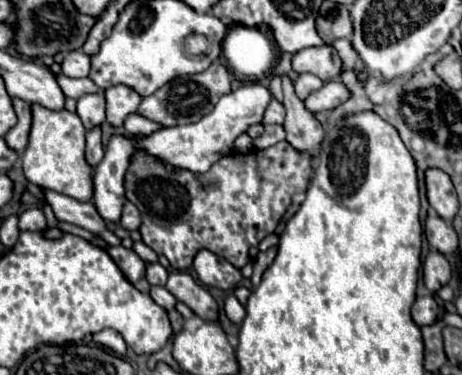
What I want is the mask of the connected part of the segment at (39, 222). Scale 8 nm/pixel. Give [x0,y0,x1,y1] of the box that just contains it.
[19,209,47,231]

